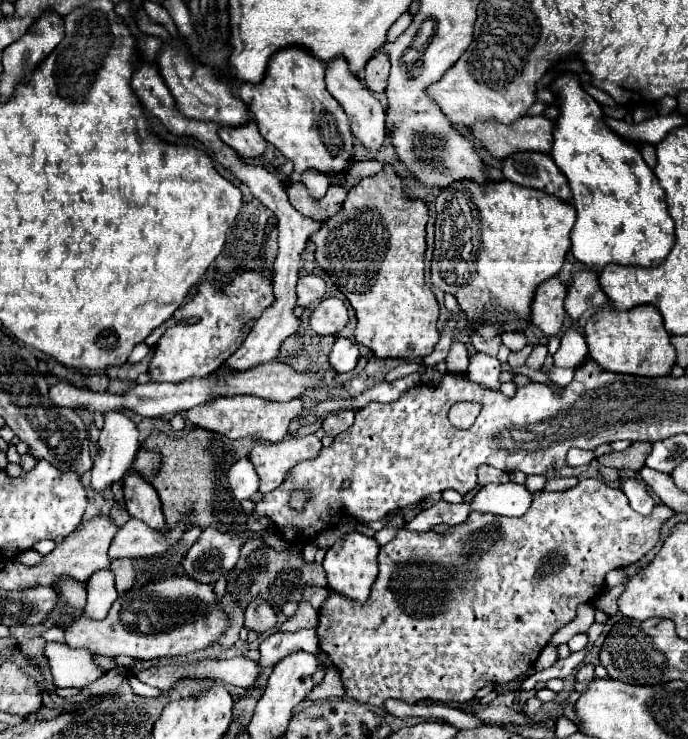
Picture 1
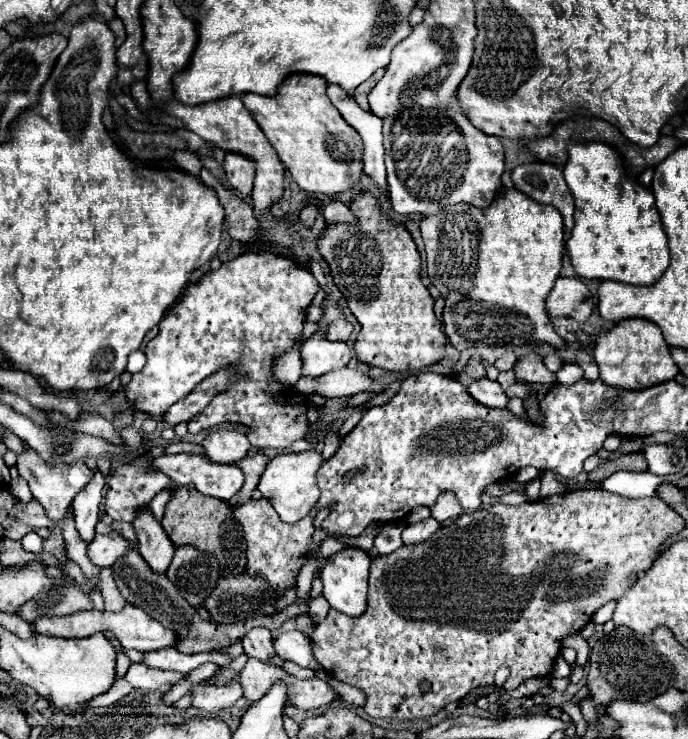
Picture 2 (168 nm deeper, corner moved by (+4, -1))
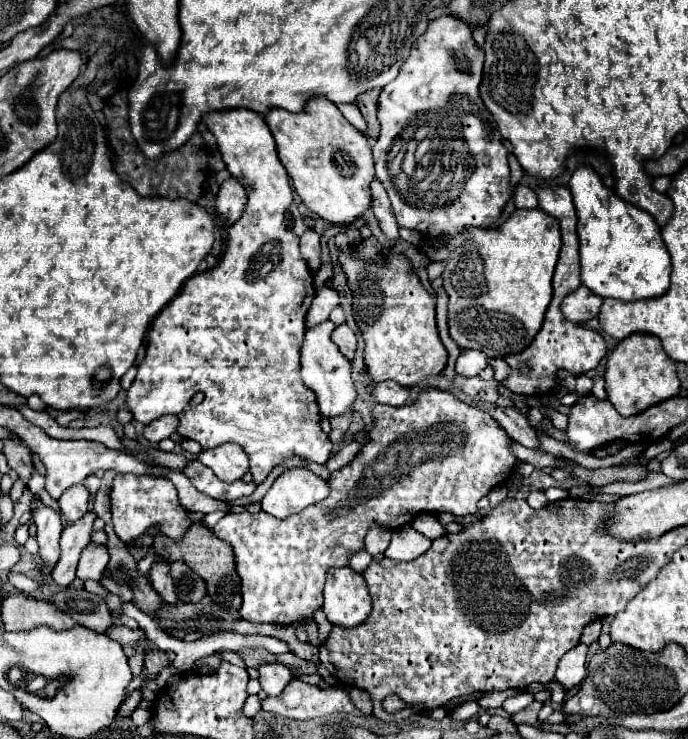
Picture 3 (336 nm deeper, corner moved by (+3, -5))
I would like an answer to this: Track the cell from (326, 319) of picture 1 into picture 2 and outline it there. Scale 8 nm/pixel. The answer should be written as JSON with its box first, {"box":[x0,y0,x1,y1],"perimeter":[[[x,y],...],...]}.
{"box":[326,320,352,342],"perimeter":[[[336,320],[336,322],[332,322],[332,324],[328,326],[328,332],[326,332],[328,340],[332,340],[332,342],[348,342],[350,334],[352,334],[352,324],[346,322],[346,320]]]}

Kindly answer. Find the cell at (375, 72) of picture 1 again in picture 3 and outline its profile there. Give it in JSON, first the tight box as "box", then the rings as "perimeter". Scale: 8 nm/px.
{"box":[357,88,381,138],"perimeter":[[[373,88],[369,92],[363,92],[361,98],[357,98],[357,106],[359,106],[363,118],[369,124],[367,134],[373,136],[373,138],[379,136],[379,120],[377,120],[377,98],[379,98],[379,92],[381,92],[379,88]]]}

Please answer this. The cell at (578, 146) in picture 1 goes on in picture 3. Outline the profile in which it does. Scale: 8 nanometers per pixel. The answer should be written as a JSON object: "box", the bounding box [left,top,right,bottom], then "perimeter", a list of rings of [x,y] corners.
{"box":[569,166,671,302],"perimeter":[[[579,166],[573,172],[569,190],[579,218],[577,234],[583,286],[597,296],[627,302],[665,294],[671,276],[671,256],[653,216],[621,200],[621,196],[617,196],[611,188],[605,188],[599,174],[591,166]]]}

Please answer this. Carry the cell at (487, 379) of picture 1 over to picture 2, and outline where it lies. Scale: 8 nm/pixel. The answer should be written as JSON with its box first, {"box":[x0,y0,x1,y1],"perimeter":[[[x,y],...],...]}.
{"box":[468,378,508,408],"perimeter":[[[488,378],[478,380],[468,386],[468,394],[482,406],[488,408],[506,408],[508,406],[508,396],[500,388],[498,382],[492,382]]]}

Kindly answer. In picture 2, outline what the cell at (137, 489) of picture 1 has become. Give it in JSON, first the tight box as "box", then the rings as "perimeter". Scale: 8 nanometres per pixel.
{"box":[132,510,174,574],"perimeter":[[[144,510],[136,520],[132,522],[138,538],[138,552],[148,562],[148,566],[162,574],[168,570],[172,556],[174,556],[174,544],[164,536],[164,530],[160,528],[160,522],[152,516],[150,510]]]}

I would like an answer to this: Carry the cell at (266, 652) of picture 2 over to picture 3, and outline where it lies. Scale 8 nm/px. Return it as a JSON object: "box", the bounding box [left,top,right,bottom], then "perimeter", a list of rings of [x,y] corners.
{"box":[259,662,293,696],"perimeter":[[[263,662],[259,668],[259,682],[261,688],[269,694],[269,696],[277,696],[281,694],[281,690],[287,686],[287,682],[293,678],[293,672],[281,664],[281,662]]]}

